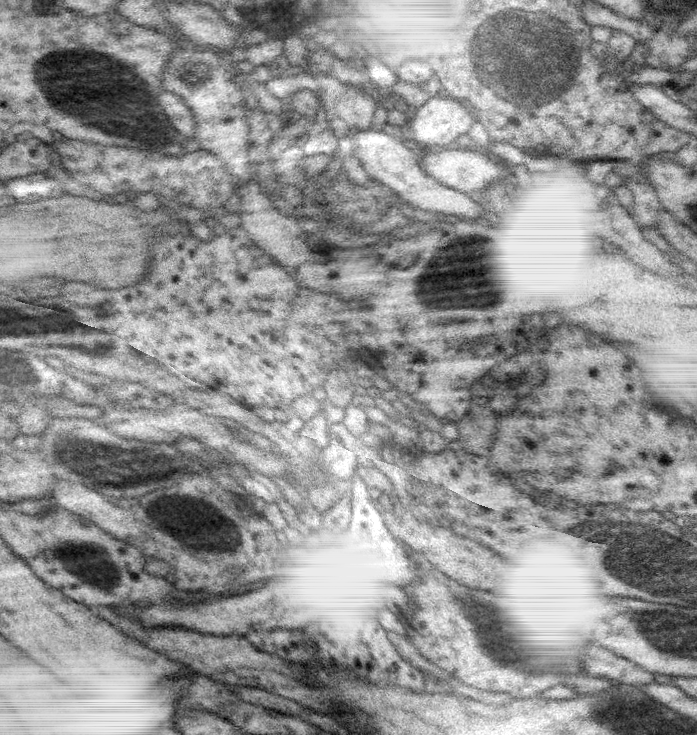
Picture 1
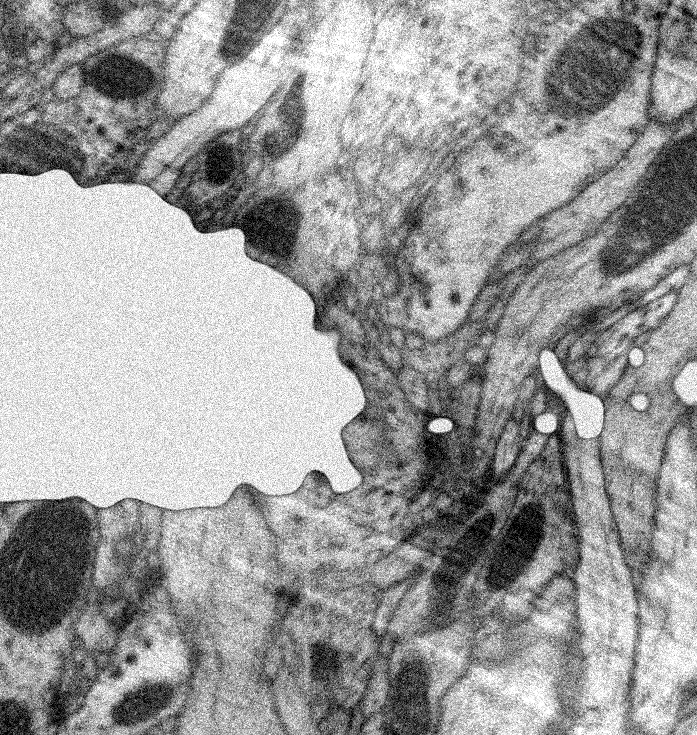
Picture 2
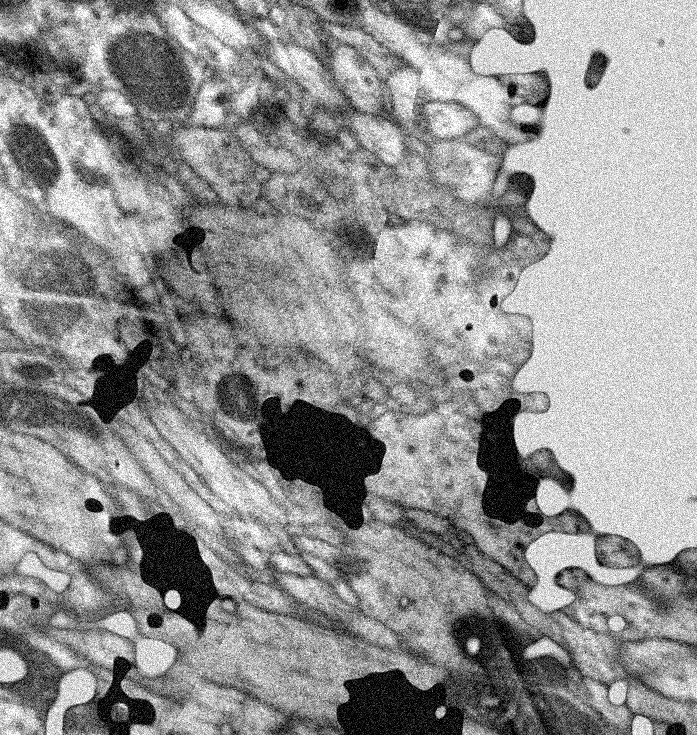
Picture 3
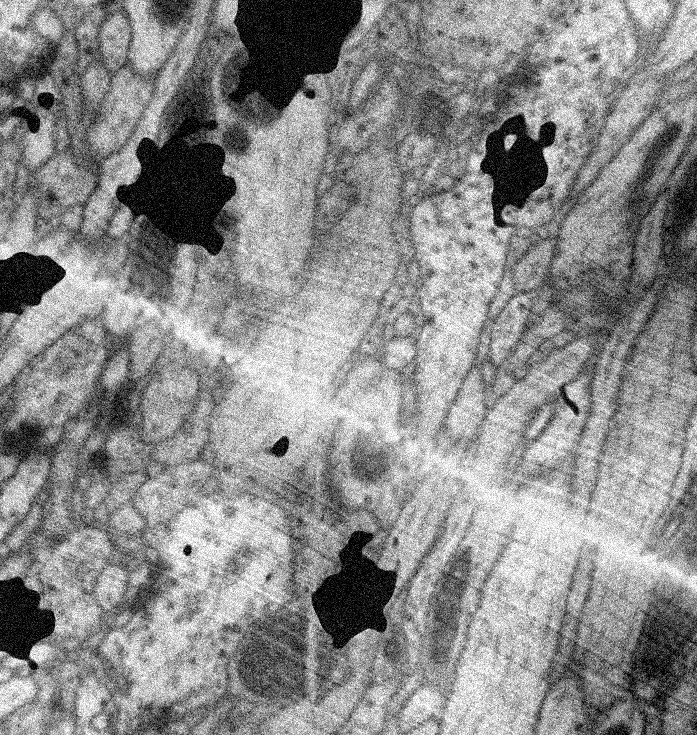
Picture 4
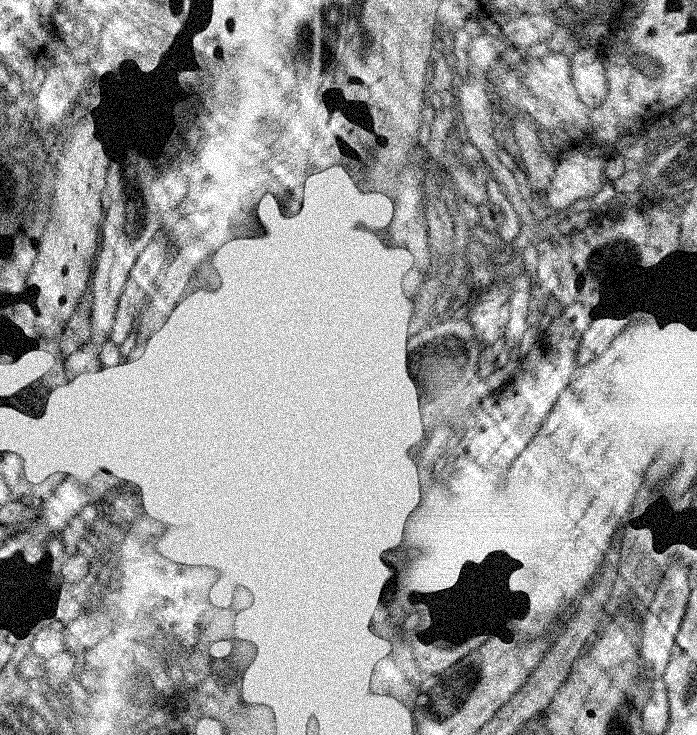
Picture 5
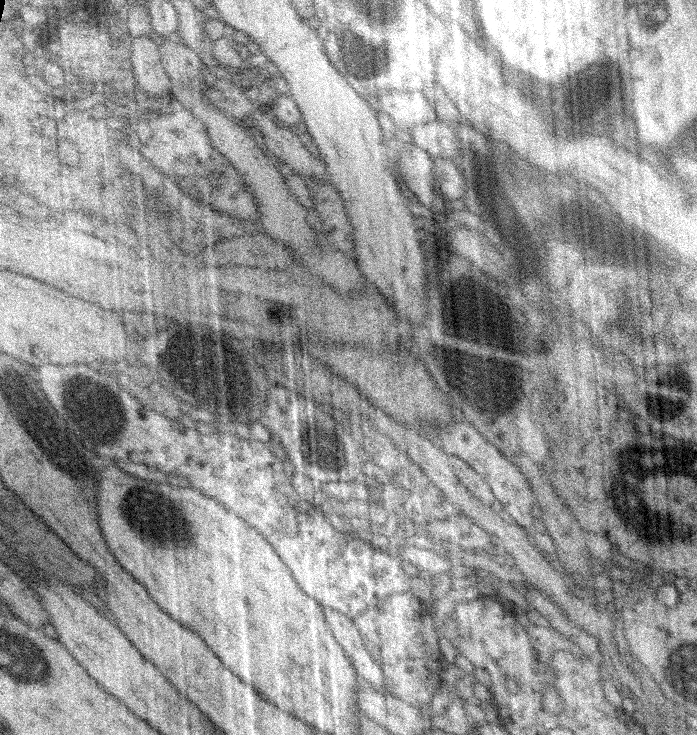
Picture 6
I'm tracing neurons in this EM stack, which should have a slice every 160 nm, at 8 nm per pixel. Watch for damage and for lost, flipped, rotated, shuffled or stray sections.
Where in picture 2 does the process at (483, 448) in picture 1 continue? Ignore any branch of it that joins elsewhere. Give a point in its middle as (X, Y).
(409, 171)

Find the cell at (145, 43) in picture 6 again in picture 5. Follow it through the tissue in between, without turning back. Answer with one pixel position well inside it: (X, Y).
(99, 657)

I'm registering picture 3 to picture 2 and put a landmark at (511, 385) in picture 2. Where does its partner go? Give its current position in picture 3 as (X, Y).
(303, 510)

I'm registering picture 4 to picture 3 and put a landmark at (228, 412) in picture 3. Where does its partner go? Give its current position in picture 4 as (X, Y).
(385, 466)

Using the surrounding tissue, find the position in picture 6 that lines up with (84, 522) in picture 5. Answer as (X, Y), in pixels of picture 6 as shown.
(275, 76)

